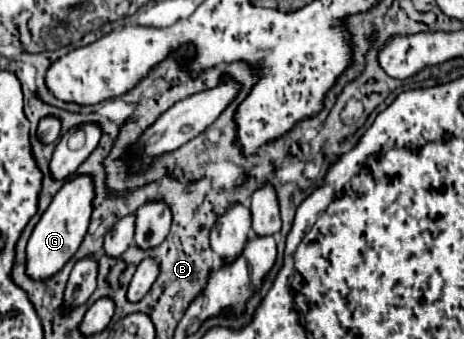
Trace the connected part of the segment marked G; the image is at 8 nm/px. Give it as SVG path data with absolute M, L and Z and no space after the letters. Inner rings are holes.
M91 174L73 176L55 194L53 202L41 216L41 220L35 226L35 230L29 238L29 244L27 244L27 274L31 278L43 280L47 276L53 276L77 252L79 244L83 242L83 236L87 234L89 222L91 222L93 200L95 200L95 180Z

